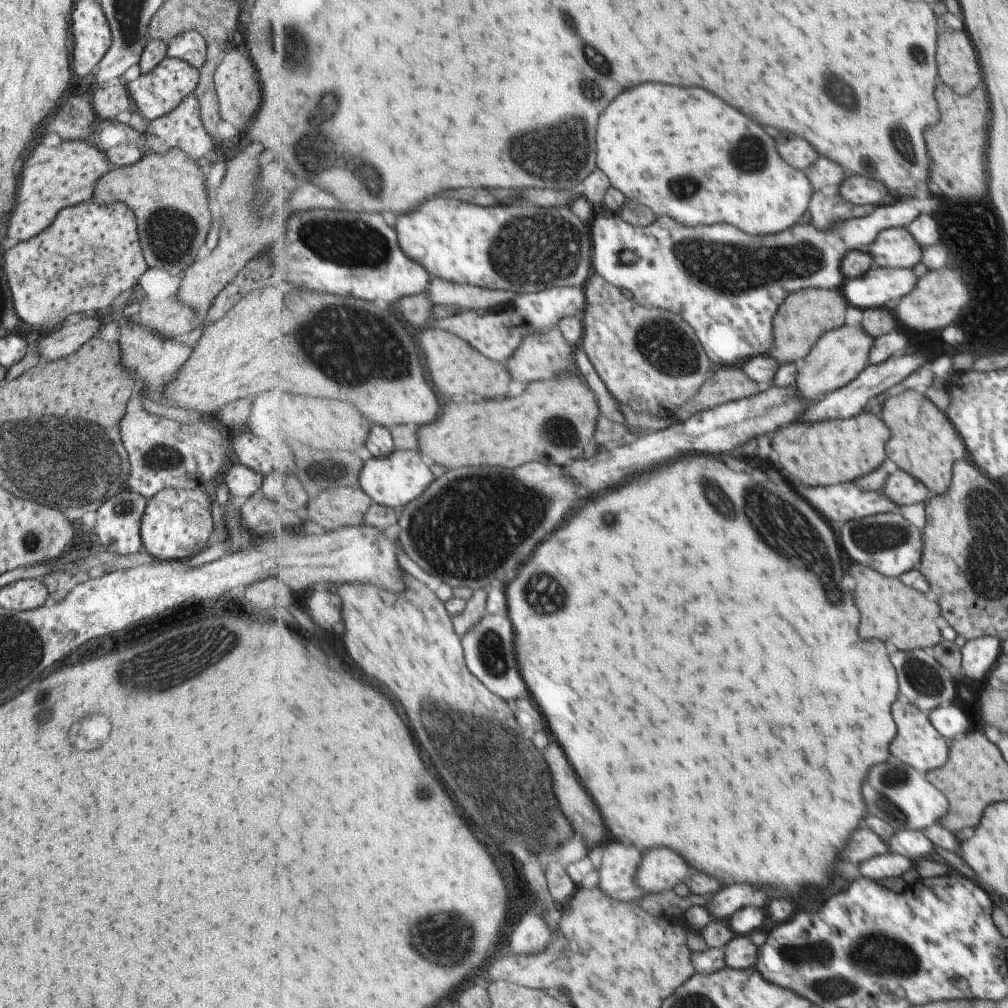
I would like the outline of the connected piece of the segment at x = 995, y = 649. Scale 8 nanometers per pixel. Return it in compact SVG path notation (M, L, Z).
M984 636L983 638L975 638L974 641L968 639L960 648L960 665L962 668L962 675L967 676L973 682L981 682L987 672L991 670L991 666L995 664L999 656L999 640L995 640L995 636Z

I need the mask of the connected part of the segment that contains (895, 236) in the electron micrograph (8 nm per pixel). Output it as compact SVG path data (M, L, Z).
M907 228L883 229L878 240L865 250L874 256L874 266L913 269L923 258L923 248Z

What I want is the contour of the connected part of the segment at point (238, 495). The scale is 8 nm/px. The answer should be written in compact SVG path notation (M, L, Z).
M234 459L223 473L223 479L232 502L239 504L259 489L262 483L262 475L262 472L250 469Z

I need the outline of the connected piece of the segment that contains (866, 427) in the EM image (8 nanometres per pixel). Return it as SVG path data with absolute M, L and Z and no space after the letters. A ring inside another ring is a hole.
M865 410L849 418L789 423L777 429L770 436L770 442L779 456L784 476L791 480L799 478L816 487L855 483L857 479L878 469L887 460L886 446L891 437L887 423Z

